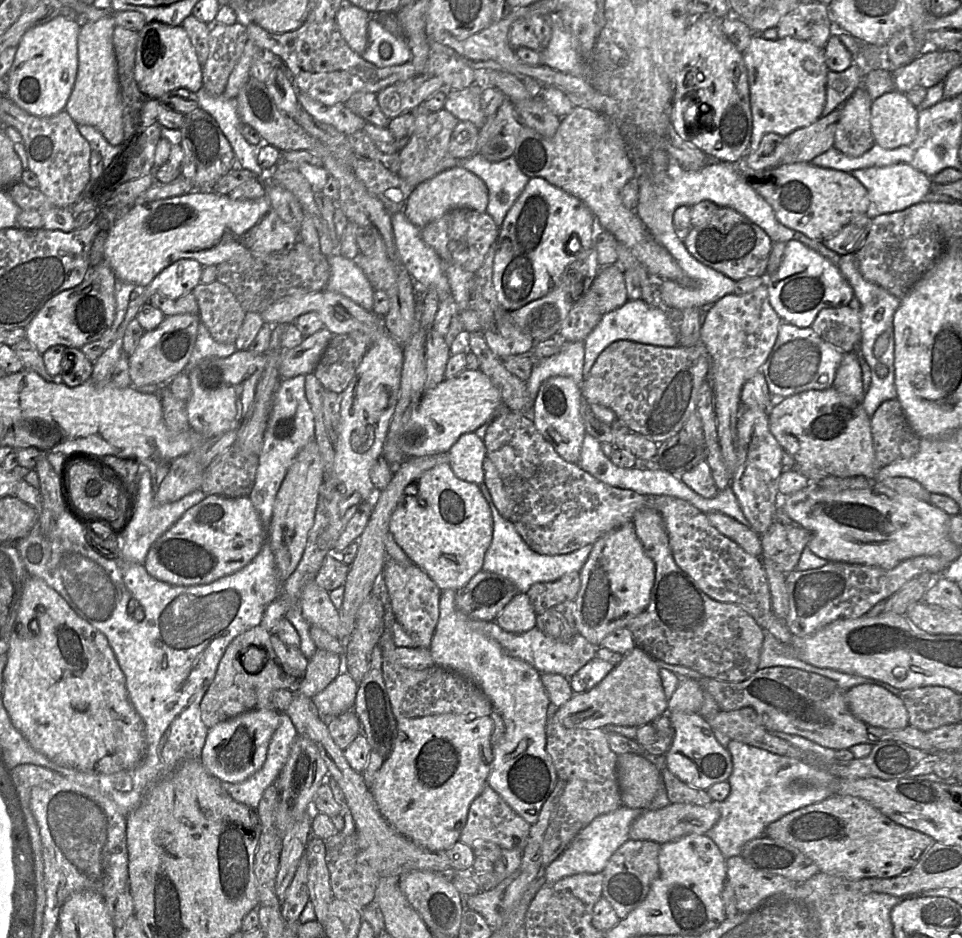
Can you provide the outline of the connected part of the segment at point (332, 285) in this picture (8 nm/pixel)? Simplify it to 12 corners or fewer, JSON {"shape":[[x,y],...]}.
{"shape":[[328,257],[325,290],[373,312],[374,289],[356,260]]}

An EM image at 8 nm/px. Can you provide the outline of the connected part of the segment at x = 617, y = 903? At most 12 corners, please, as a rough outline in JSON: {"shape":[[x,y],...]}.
{"shape":[[628,840],[603,870],[620,920],[647,897],[661,845]]}

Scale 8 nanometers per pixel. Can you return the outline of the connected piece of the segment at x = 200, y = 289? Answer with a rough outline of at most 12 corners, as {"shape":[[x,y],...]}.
{"shape":[[215,280],[193,294],[213,339],[235,343],[246,317]]}

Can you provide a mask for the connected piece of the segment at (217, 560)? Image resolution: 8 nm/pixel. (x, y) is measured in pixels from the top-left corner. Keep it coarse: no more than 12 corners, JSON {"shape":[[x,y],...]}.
{"shape":[[209,494],[152,544],[144,567],[209,584],[264,540],[249,497]]}

